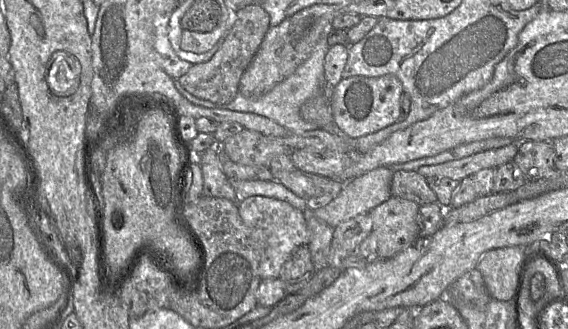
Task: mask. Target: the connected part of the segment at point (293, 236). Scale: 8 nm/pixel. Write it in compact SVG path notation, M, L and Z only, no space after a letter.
M251 196L238 203L238 211L243 222L253 229L253 234L261 246L261 260L258 275L261 280L279 278L281 268L292 252L299 246L308 246L310 232L304 212L289 203L264 196Z

